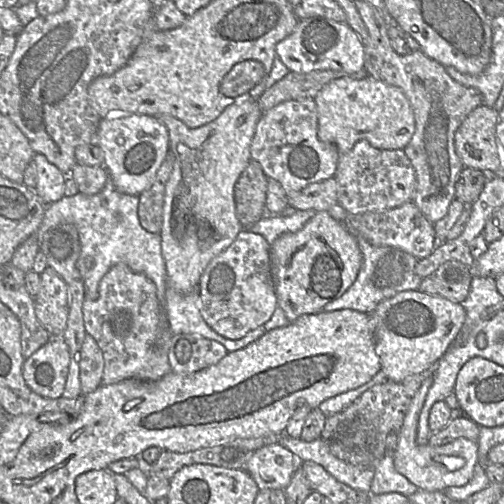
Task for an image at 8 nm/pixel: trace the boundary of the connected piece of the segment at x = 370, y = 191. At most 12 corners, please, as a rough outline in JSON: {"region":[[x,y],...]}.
{"region":[[359,140],[334,175],[348,215],[414,200],[403,149]]}

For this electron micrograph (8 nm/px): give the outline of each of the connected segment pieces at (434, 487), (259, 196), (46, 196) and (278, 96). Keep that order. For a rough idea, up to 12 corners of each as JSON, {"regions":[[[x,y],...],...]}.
{"regions":[[[425,378],[397,435],[395,469],[418,489],[444,492],[471,480],[477,441],[417,443]],[[249,161],[234,185],[243,229],[266,212],[268,177]],[[35,154],[35,193],[46,205],[64,196],[67,175]],[[290,71],[257,100],[262,113],[284,101],[315,98],[325,84],[354,74]]]}

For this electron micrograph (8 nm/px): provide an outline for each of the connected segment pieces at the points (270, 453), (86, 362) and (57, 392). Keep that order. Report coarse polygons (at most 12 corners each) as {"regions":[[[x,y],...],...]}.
{"regions":[[[274,443],[244,470],[260,490],[284,490],[298,460]],[[86,335],[80,352],[84,396],[102,385],[104,357]],[[51,337],[29,358],[22,375],[45,398],[63,395],[70,351]]]}

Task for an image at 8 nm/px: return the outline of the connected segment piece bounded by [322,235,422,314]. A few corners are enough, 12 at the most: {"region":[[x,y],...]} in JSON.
{"region":[[356,236],[357,278],[322,311],[370,314],[399,292],[419,290],[416,257]]}

